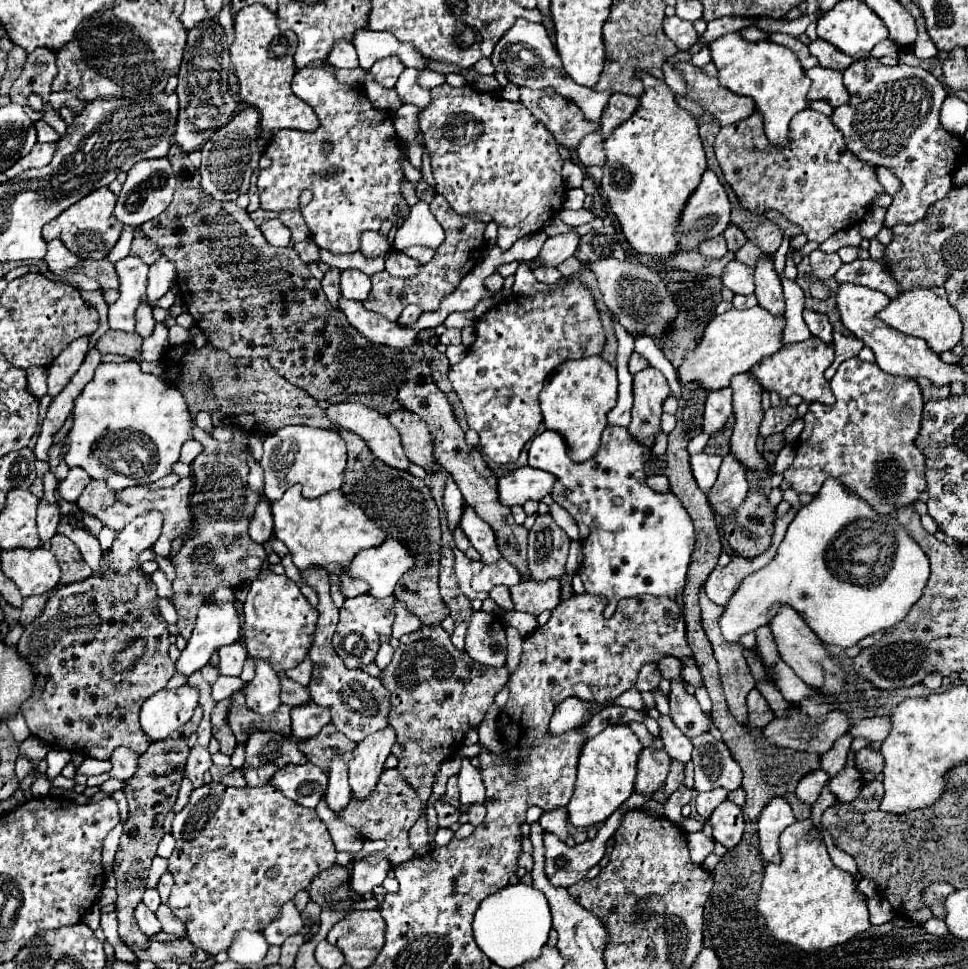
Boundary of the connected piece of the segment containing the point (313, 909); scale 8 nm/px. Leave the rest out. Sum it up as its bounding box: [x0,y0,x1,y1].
[302,901,322,937]

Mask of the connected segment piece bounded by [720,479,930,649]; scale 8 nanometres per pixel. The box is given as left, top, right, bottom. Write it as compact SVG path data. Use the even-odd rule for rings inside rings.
M828 479L820 493L804 505L794 521L788 525L786 537L780 543L776 557L760 571L750 573L740 589L734 593L720 617L720 629L726 641L738 641L740 635L768 625L784 605L792 607L826 645L852 647L860 639L890 629L900 623L910 607L922 597L930 577L930 561L920 545L906 533L906 529L892 515L880 515L866 505L856 493L848 493L838 479Z

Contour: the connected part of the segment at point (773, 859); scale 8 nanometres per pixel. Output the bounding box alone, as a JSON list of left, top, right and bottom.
[758,797,796,863]

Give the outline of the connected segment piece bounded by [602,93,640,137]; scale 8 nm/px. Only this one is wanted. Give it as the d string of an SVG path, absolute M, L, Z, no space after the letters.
M614 93L604 107L604 113L602 113L602 133L604 133L604 137L610 137L610 133L626 121L626 117L632 117L632 113L638 109L638 105L640 105L638 97Z

